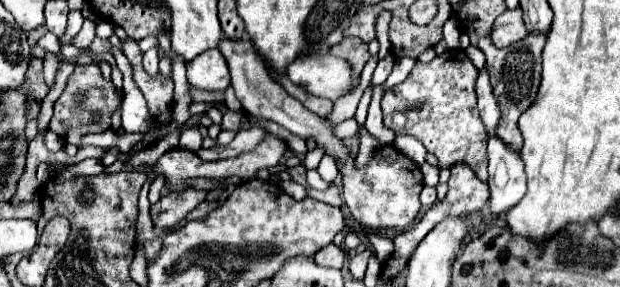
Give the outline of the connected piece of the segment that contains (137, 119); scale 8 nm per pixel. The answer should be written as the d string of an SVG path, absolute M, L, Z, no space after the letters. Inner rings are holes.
M112 48L112 54L116 58L116 66L124 74L124 100L122 100L122 128L127 133L146 133L153 117L148 112L148 104L138 90L138 84L132 78L132 66L128 58L122 54L122 50Z

